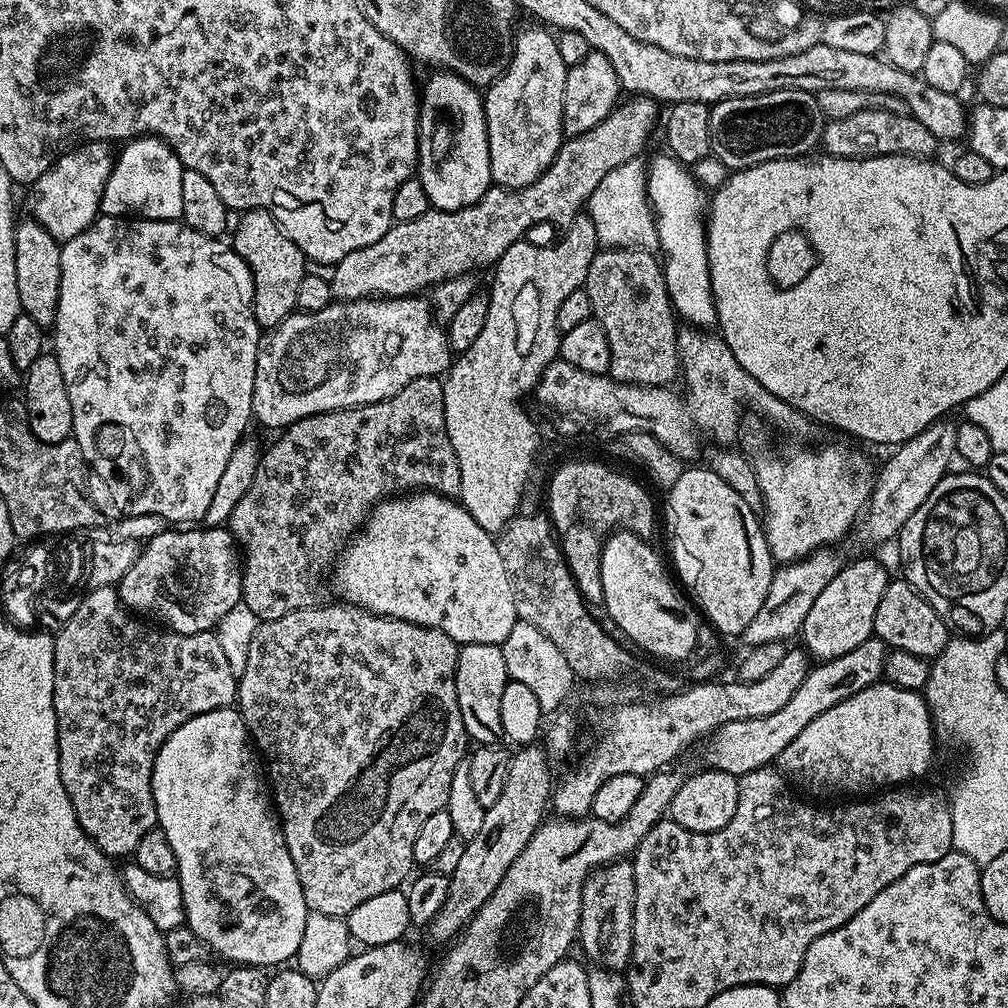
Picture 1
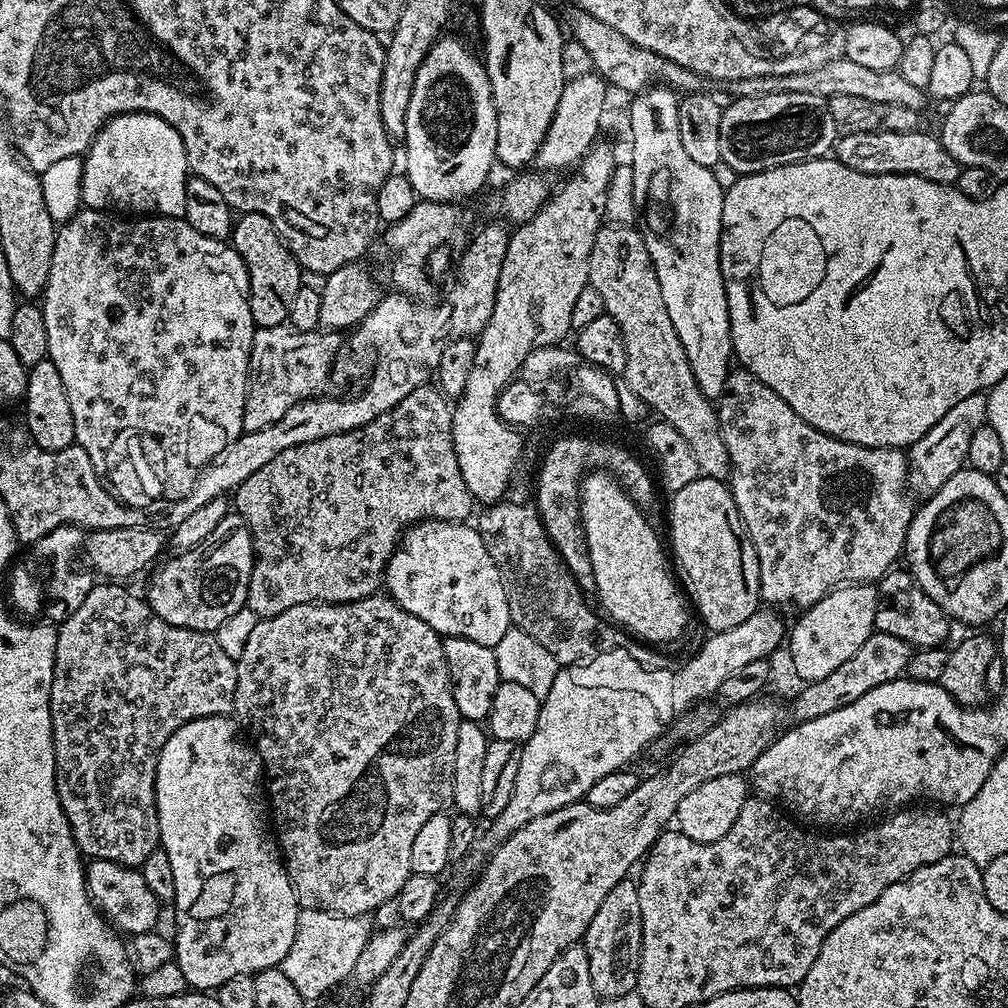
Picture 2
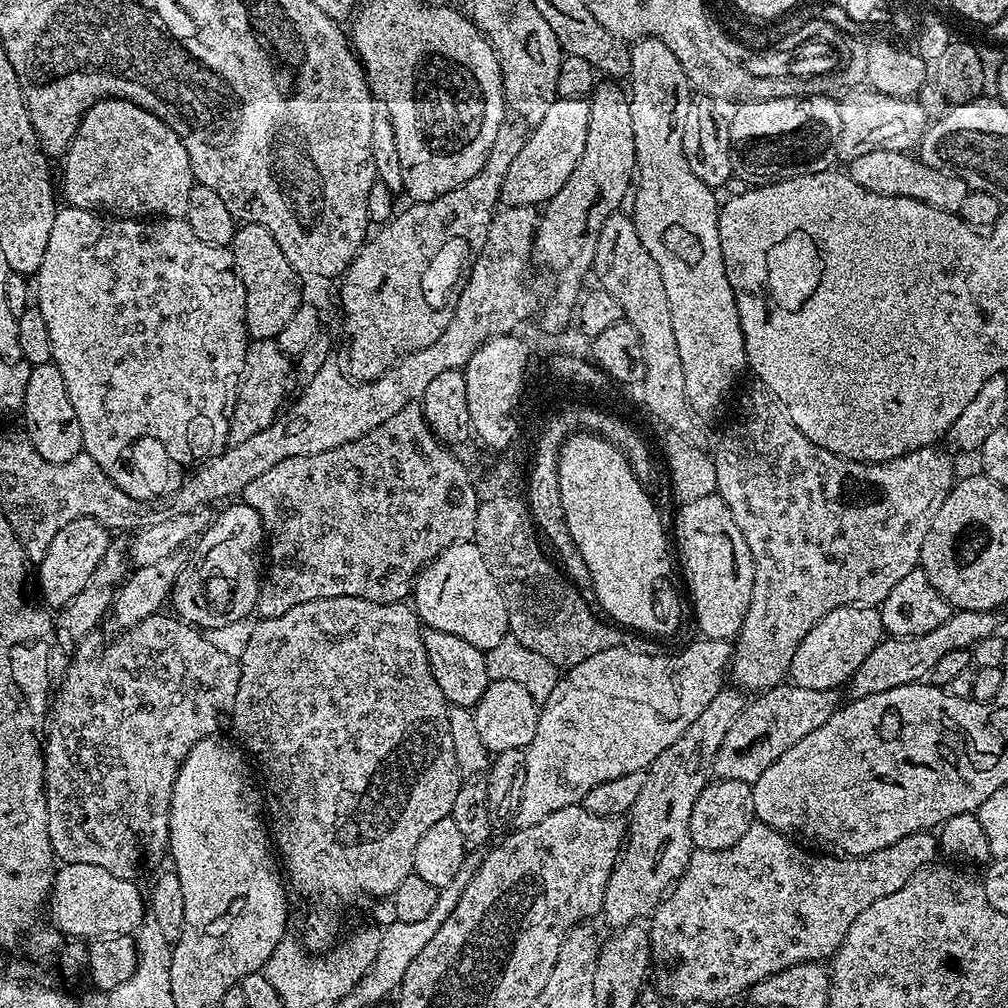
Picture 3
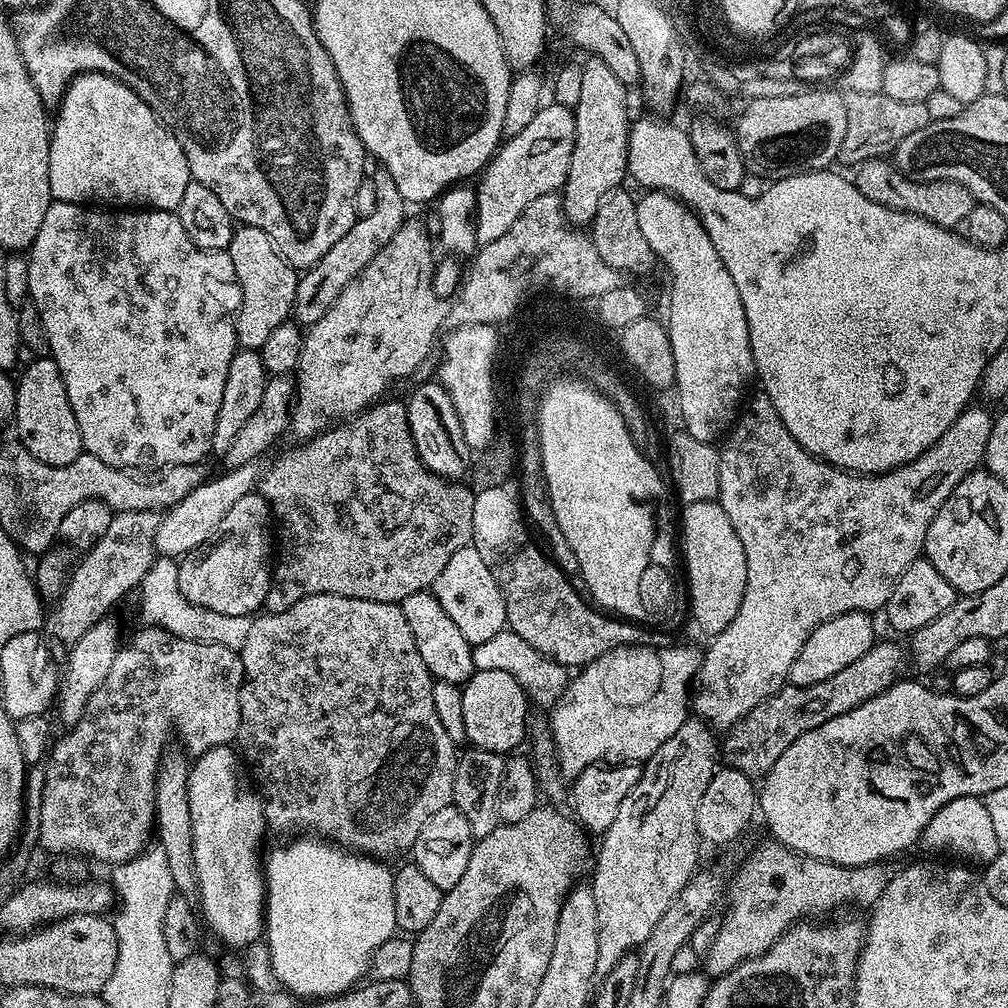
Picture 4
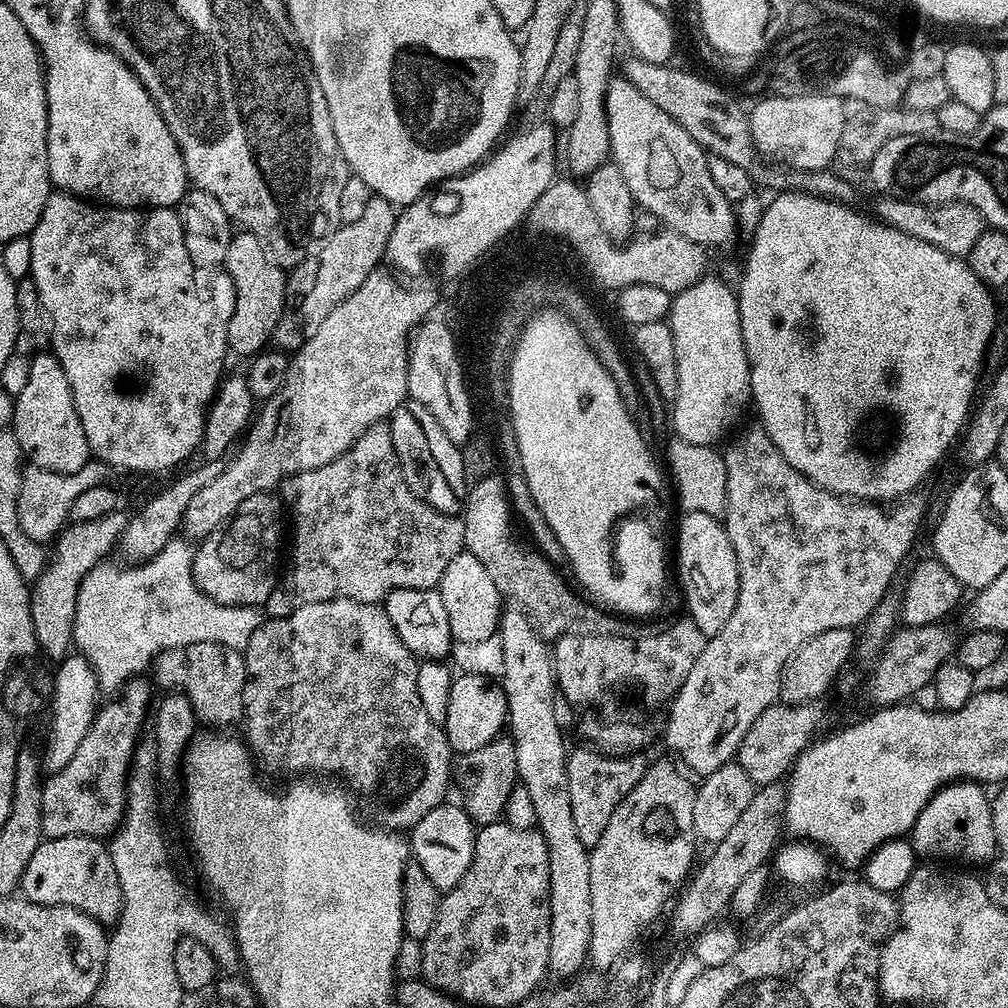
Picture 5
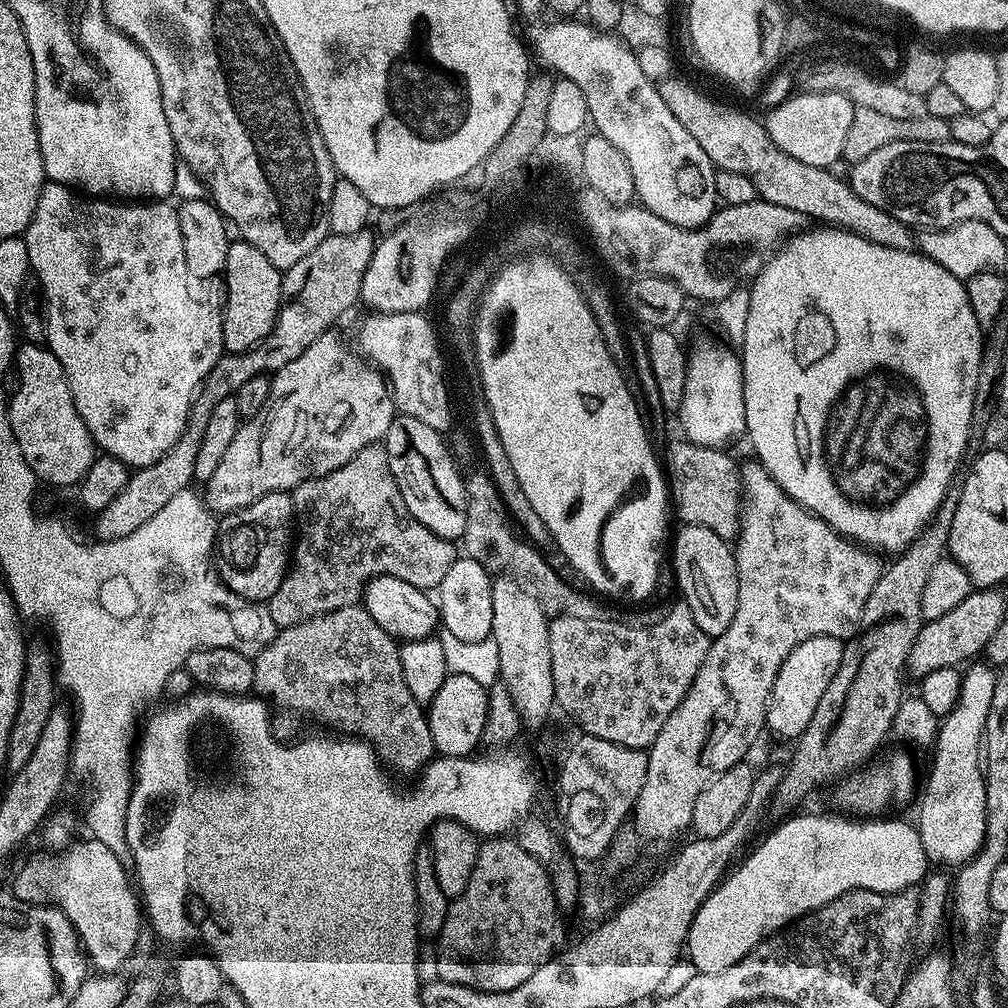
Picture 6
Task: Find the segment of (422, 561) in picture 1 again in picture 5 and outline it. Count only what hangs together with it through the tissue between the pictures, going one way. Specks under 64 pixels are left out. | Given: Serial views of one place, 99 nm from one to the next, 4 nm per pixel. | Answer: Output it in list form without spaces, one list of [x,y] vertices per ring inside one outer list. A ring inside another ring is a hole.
[[[466,550],[460,552],[454,562],[446,566],[446,574],[442,574],[438,591],[450,618],[453,641],[482,642],[497,635],[502,615],[502,597],[498,586],[494,586],[494,578],[490,578],[490,570],[486,570],[486,566],[482,566],[474,554]]]

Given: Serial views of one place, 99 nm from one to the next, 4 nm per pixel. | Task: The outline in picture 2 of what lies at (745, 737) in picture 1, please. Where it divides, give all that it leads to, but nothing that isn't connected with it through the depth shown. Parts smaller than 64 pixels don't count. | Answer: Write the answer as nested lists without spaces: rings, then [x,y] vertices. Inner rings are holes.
[[[873,631],[872,636],[866,638],[866,642],[862,642],[860,649],[854,653],[854,658],[842,662],[842,666],[838,666],[838,670],[833,670],[831,674],[826,674],[826,678],[813,680],[801,687],[804,689],[792,700],[792,716],[796,719],[793,721],[797,725],[802,725],[814,718],[822,718],[822,714],[831,714],[834,710],[842,710],[842,706],[850,706],[850,702],[858,702],[858,698],[862,698],[862,694],[874,690],[874,686],[886,686],[886,682],[901,679],[907,673],[913,651],[912,645],[902,642],[902,638],[894,638],[894,634]]]

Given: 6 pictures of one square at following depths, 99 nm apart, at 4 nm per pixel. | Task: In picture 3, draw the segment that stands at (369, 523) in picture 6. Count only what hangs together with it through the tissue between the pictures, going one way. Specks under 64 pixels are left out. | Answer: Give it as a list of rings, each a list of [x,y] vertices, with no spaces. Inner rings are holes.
[[[417,402],[402,407],[398,414],[382,422],[377,429],[364,433],[356,441],[346,442],[337,449],[326,450],[313,456],[286,458],[278,462],[278,466],[270,466],[266,474],[258,474],[250,486],[242,493],[243,503],[258,510],[258,518],[262,518],[266,537],[266,567],[262,572],[255,615],[260,620],[278,618],[278,614],[286,614],[294,606],[302,602],[310,602],[318,598],[362,598],[379,604],[399,604],[409,599],[416,573],[433,560],[435,556],[451,544],[468,542],[475,537],[476,519],[478,518],[478,497],[473,477],[468,477],[468,468],[455,456],[449,445],[438,439],[428,420],[424,416],[423,403]]]

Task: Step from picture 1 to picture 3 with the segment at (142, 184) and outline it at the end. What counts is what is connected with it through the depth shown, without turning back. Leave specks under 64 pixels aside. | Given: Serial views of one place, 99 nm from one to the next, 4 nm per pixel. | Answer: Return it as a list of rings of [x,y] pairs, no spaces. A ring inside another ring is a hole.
[[[101,98],[84,113],[80,119],[76,133],[72,141],[68,143],[68,149],[64,151],[62,157],[64,163],[64,173],[58,176],[58,188],[64,191],[63,203],[70,208],[90,208],[101,214],[111,214],[121,218],[183,218],[186,214],[186,202],[190,202],[190,190],[194,183],[192,171],[190,170],[190,158],[186,154],[186,146],[174,134],[174,130],[166,127],[160,119],[146,110],[142,110],[137,104],[131,104],[128,100],[114,100],[111,98]]]

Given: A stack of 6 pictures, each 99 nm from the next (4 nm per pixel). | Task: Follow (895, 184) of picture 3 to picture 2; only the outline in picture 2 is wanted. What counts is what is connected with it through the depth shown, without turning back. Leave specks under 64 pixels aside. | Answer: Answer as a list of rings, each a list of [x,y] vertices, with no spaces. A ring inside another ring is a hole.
[[[846,132],[836,141],[835,159],[842,161],[850,170],[866,174],[914,174],[930,182],[955,185],[960,176],[961,164],[942,146],[939,135],[928,132]]]

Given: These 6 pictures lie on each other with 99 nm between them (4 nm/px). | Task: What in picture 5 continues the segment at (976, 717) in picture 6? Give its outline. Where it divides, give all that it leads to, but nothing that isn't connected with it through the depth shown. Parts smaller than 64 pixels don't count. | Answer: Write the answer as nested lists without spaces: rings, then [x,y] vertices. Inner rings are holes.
[[[957,782],[946,784],[932,795],[930,802],[918,814],[910,833],[910,843],[917,857],[929,856],[932,862],[956,862],[961,860],[961,865],[980,864],[991,861],[997,855],[996,835],[994,834],[994,822],[992,821],[992,802],[987,792],[981,785],[975,782]]]

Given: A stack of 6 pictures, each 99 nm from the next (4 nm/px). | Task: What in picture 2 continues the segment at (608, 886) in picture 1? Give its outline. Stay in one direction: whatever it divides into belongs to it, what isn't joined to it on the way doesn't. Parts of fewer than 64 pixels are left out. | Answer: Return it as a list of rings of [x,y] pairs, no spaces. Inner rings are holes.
[[[629,878],[618,882],[602,906],[594,913],[594,919],[584,931],[582,941],[590,958],[590,982],[594,982],[597,996],[609,1000],[636,991],[638,966],[642,954],[642,906],[638,906],[637,881]]]

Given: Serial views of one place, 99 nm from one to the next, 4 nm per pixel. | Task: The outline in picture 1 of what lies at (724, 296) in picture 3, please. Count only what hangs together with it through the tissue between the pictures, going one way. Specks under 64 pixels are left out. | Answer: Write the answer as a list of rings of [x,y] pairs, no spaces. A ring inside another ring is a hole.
[[[671,154],[663,155],[647,161],[647,176],[648,198],[660,239],[659,251],[664,252],[662,267],[668,297],[672,299],[673,309],[681,321],[701,330],[708,330],[716,324],[716,307],[708,265],[706,213],[710,200],[703,184],[696,180],[685,165]]]

